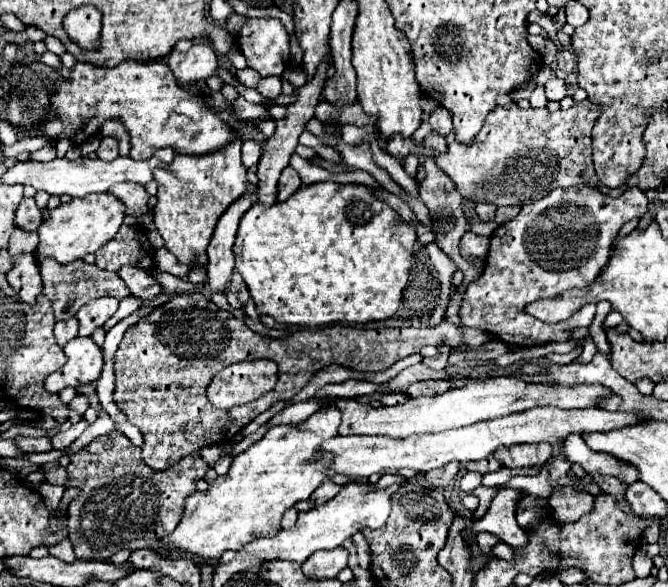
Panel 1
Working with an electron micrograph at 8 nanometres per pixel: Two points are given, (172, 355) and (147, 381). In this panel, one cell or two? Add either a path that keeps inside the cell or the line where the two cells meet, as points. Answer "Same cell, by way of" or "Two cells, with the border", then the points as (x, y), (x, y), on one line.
Same cell, by way of (158, 365)

